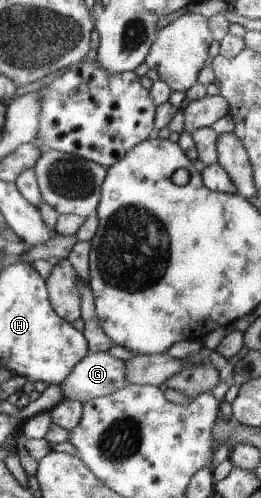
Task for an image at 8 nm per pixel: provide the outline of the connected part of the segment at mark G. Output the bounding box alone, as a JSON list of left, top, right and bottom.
[59,350,126,403]

